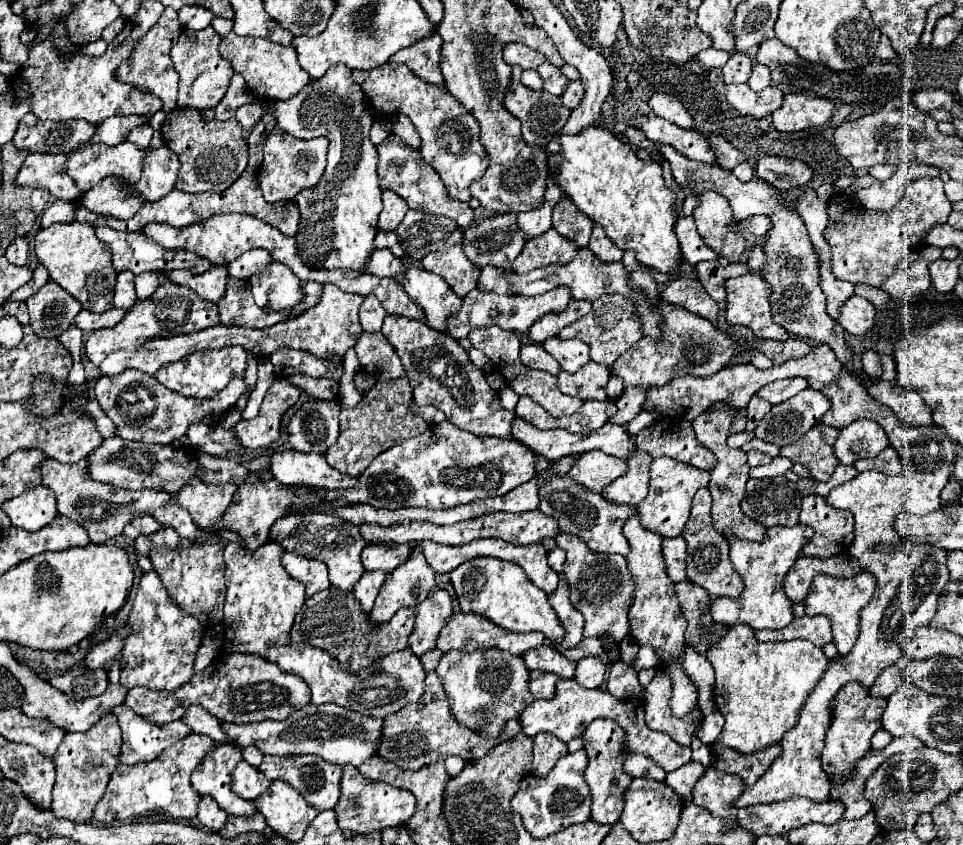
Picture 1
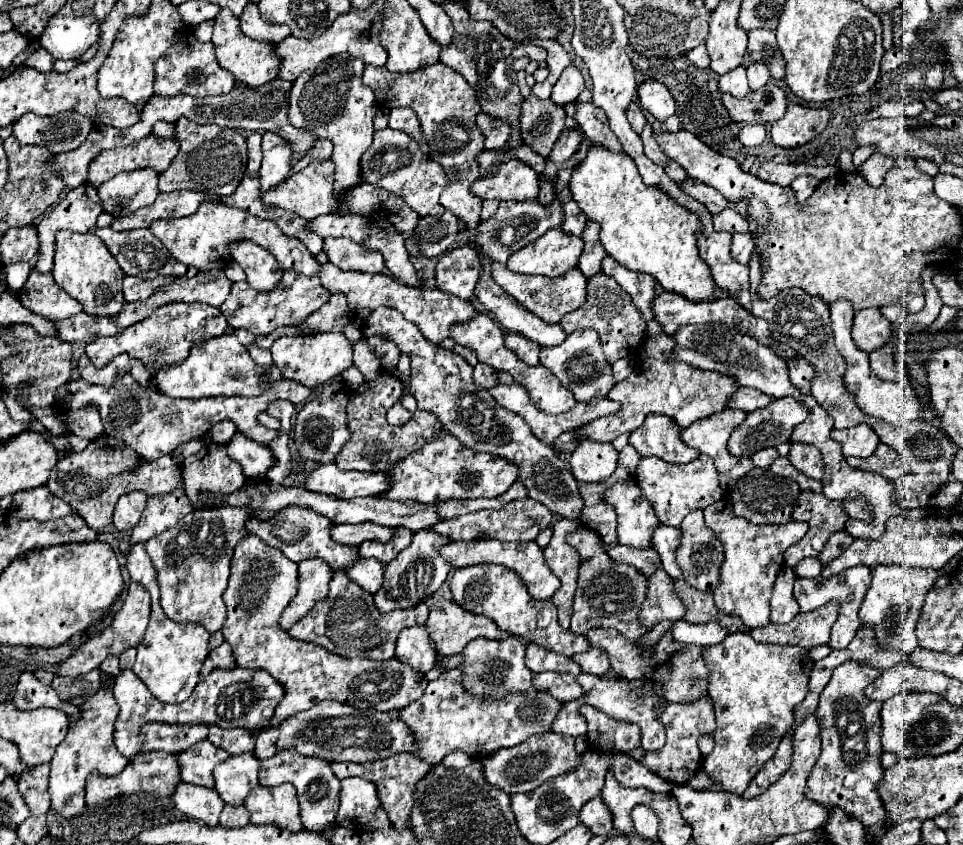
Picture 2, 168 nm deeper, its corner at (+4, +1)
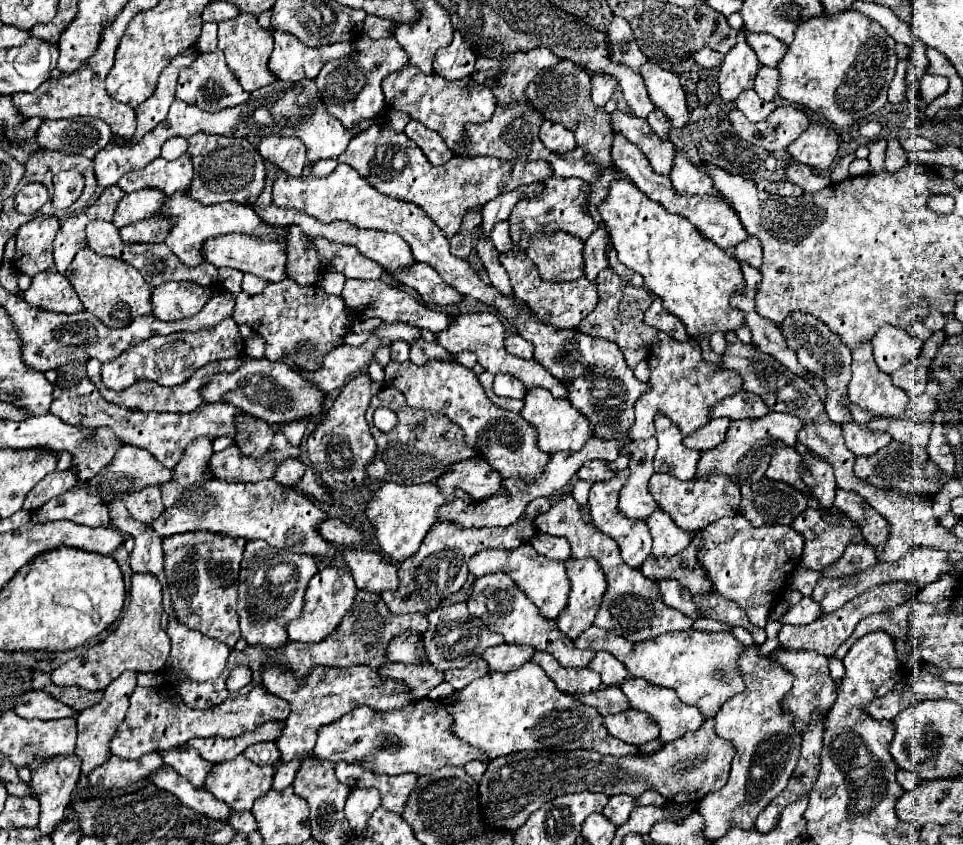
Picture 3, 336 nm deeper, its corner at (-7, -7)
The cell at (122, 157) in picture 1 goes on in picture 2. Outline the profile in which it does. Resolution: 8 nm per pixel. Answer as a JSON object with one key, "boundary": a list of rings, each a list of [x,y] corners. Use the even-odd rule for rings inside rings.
{"boundary":[[[152,134],[136,144],[116,148],[116,150],[104,150],[88,170],[88,184],[98,188],[102,182],[110,180],[112,176],[126,172],[126,170],[138,170],[138,168],[152,168],[158,174],[168,168],[168,164],[176,158],[180,146],[176,138],[168,140],[156,140]]]}

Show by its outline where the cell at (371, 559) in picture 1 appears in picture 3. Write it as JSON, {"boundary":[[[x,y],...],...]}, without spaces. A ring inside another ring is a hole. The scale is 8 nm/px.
{"boundary":[[[381,482],[373,496],[367,500],[363,512],[369,518],[369,522],[375,528],[375,536],[379,540],[381,550],[385,556],[393,562],[403,562],[419,550],[423,538],[427,536],[429,528],[435,524],[435,512],[437,508],[453,498],[465,498],[471,502],[471,498],[465,492],[455,492],[455,496],[443,496],[439,488],[435,488],[433,482],[429,484],[417,484],[417,486],[399,486],[393,482]]]}

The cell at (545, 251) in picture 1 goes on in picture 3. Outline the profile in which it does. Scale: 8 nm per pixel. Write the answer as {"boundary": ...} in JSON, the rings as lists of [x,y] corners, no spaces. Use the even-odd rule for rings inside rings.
{"boundary":[[[567,232],[535,236],[527,256],[535,262],[539,276],[547,282],[567,282],[585,276],[583,240]]]}

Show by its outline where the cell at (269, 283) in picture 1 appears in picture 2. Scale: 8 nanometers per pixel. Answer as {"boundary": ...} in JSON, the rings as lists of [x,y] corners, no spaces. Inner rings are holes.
{"boundary":[[[252,242],[232,244],[228,248],[232,252],[232,260],[236,260],[248,276],[248,284],[258,292],[270,292],[280,282],[284,270],[280,268],[278,260],[266,252],[266,248],[258,248]]]}

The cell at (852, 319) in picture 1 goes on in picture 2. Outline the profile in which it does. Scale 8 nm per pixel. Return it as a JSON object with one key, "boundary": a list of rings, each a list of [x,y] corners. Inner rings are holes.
{"boundary":[[[866,308],[864,312],[856,312],[852,338],[860,350],[864,350],[866,354],[880,350],[890,336],[892,324],[882,316],[880,308]]]}

